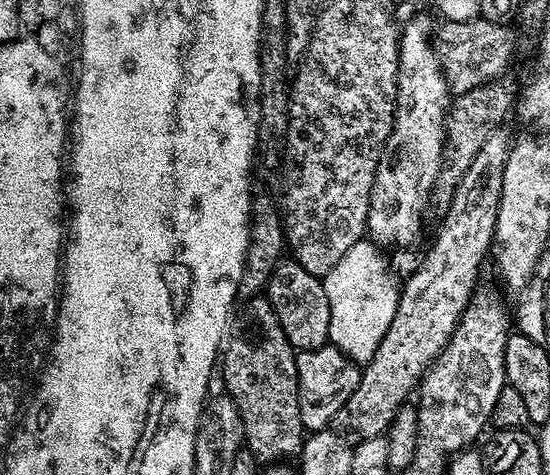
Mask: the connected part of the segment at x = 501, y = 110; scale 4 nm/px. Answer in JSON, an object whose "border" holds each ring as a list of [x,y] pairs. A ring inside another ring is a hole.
{"border":[[[497,81],[487,83],[478,89],[474,89],[465,95],[458,95],[453,98],[451,110],[448,112],[447,135],[444,143],[444,159],[441,161],[441,172],[438,173],[437,183],[433,187],[431,195],[431,206],[436,207],[437,216],[443,217],[448,214],[450,205],[454,205],[454,197],[458,193],[458,185],[462,185],[462,179],[466,177],[466,173],[470,173],[470,165],[474,165],[474,157],[478,157],[478,153],[482,150],[482,145],[486,145],[486,141],[490,141],[490,137],[497,134],[501,130],[500,127],[508,119],[508,114],[513,114],[514,108],[518,103],[518,87],[509,81]]]}

